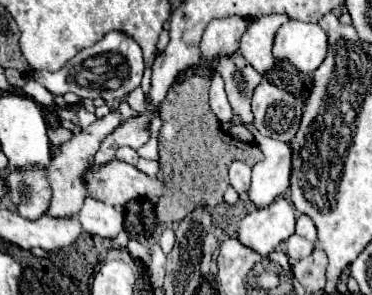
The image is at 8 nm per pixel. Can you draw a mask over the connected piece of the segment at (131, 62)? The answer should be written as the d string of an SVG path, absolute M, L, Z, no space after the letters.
M112 31L96 45L82 49L60 71L56 71L56 73L36 71L36 73L30 73L28 77L42 83L54 95L64 95L64 93L72 91L72 93L80 95L82 99L84 97L90 97L90 99L102 97L102 99L106 99L106 103L114 105L114 103L122 101L124 95L132 93L136 87L140 87L142 75L144 75L144 57L142 57L140 45L132 37L128 37L120 31Z

